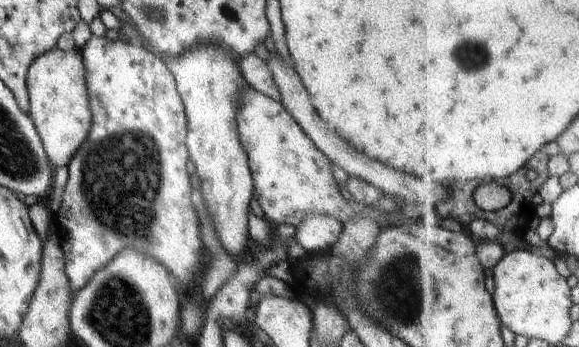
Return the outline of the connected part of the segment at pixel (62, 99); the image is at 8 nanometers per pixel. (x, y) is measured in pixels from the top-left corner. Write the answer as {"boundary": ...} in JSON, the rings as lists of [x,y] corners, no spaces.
{"boundary":[[[52,49],[38,57],[25,80],[29,94],[30,117],[42,141],[49,163],[54,168],[68,166],[76,151],[88,139],[93,114],[87,89],[87,70],[80,50]]]}

